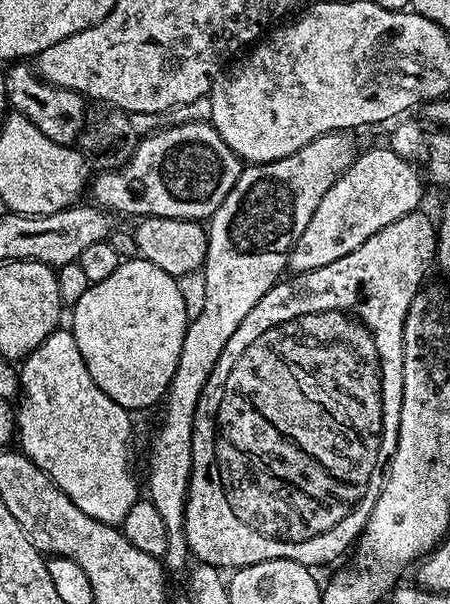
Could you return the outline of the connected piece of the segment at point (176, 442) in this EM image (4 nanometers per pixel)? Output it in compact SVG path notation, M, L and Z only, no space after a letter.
M348 131L327 133L294 151L294 155L286 155L286 159L277 161L262 161L241 168L240 177L230 187L230 195L222 199L222 203L213 212L207 222L208 254L202 270L206 279L206 308L202 315L191 318L186 331L186 339L182 341L182 355L178 367L174 371L174 379L170 383L163 402L165 409L164 422L156 433L156 446L152 449L152 462L148 465L147 500L158 509L165 523L169 545L162 556L164 568L169 574L175 575L189 568L190 554L186 535L184 534L184 508L188 498L188 484L192 474L192 424L194 411L198 407L198 399L226 347L230 343L230 335L238 331L242 319L251 317L256 304L270 292L273 285L285 276L288 269L288 254L298 243L298 235L306 231L306 223L310 223L310 215L314 215L314 207L322 203L322 195L330 191L341 173L346 172L357 156L358 148L352 142L353 134Z

